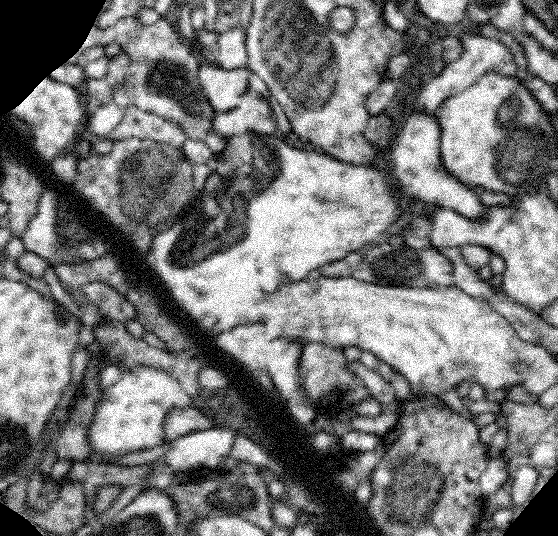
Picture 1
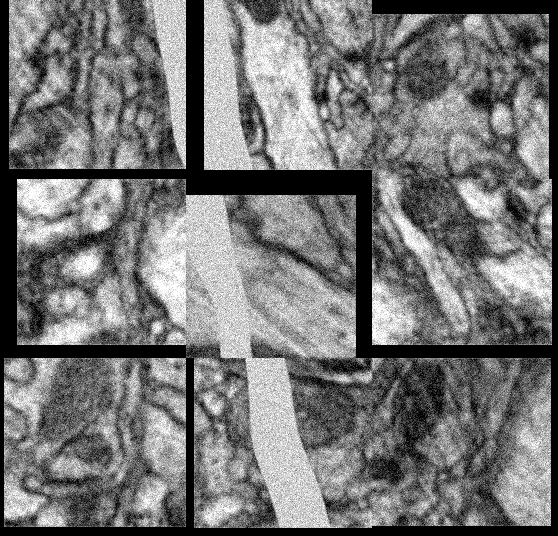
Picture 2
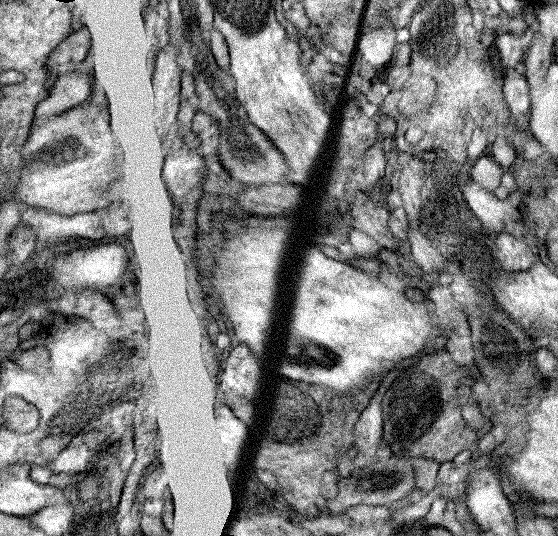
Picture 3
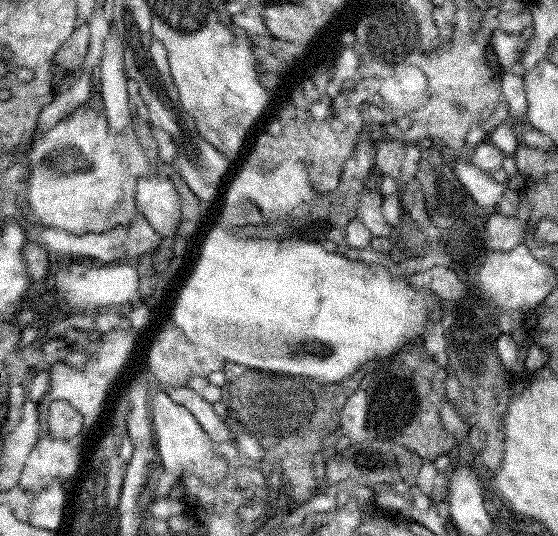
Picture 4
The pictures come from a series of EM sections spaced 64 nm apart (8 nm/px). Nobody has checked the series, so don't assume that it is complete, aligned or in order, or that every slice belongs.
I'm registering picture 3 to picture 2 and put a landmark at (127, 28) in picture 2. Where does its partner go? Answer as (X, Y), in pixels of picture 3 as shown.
(186, 28)

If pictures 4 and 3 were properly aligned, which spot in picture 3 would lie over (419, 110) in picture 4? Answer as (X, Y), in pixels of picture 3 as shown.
(428, 120)

